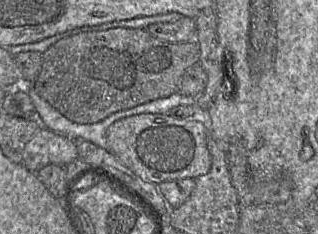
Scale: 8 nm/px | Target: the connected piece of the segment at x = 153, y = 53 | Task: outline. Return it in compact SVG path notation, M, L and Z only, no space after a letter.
M112 28L60 39L42 55L41 71L32 84L35 92L68 120L77 124L93 124L118 111L179 92L184 72L199 62L200 48L196 40L182 43L160 40L150 35L146 28Z

